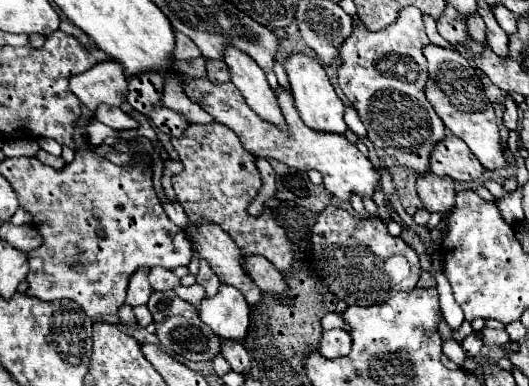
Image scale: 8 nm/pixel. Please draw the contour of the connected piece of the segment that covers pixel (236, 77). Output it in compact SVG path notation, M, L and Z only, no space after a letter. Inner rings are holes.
M225 46L223 62L229 66L231 82L239 88L245 102L267 122L273 122L285 128L285 118L277 106L277 98L267 84L265 72L257 66L257 62L235 46Z

